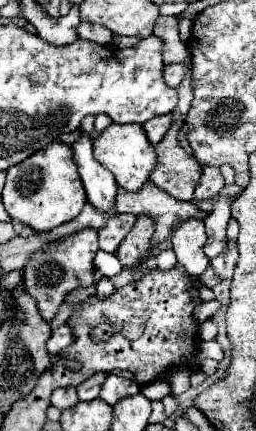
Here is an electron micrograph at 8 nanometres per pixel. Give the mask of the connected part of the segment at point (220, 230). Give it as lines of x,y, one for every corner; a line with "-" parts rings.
217,196
209,216
203,220
205,230
207,230
207,244
205,244
207,258
215,258
225,250
225,240
227,240
225,228
231,218
233,200
237,200
237,196

